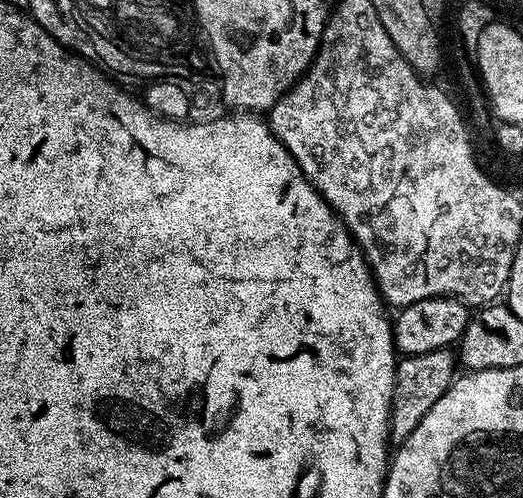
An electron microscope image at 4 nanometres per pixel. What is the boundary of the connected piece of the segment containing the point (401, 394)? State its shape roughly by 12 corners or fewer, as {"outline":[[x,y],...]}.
{"outline":[[451,349],[401,357],[388,432],[408,439],[458,374]]}

